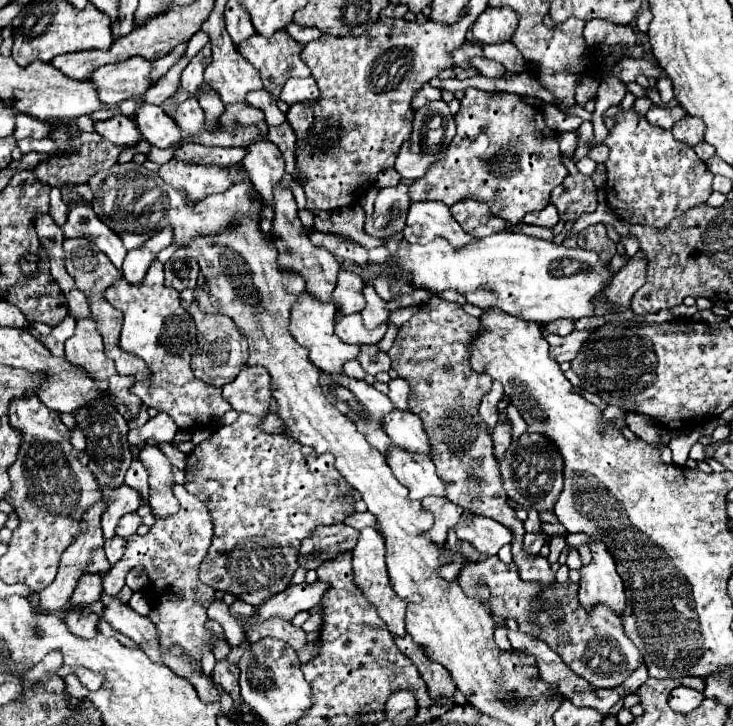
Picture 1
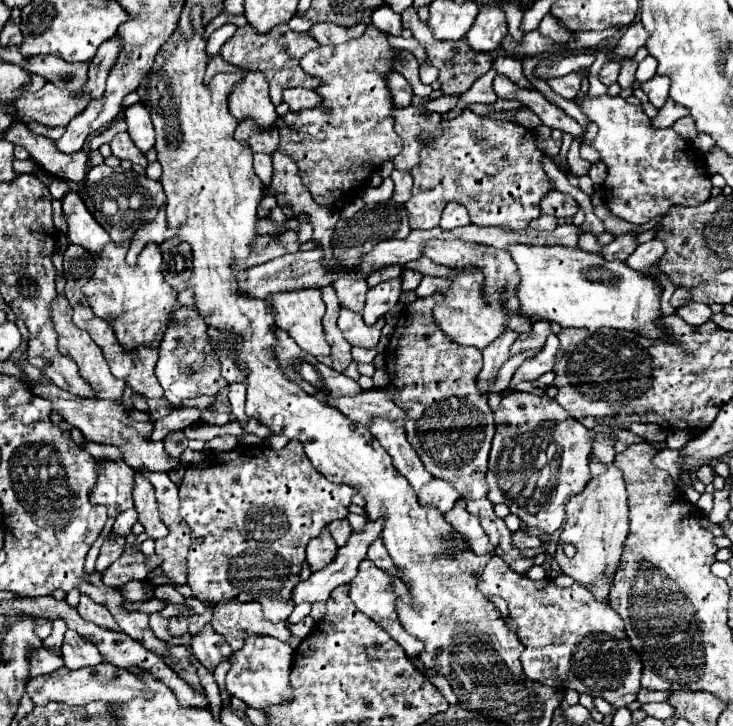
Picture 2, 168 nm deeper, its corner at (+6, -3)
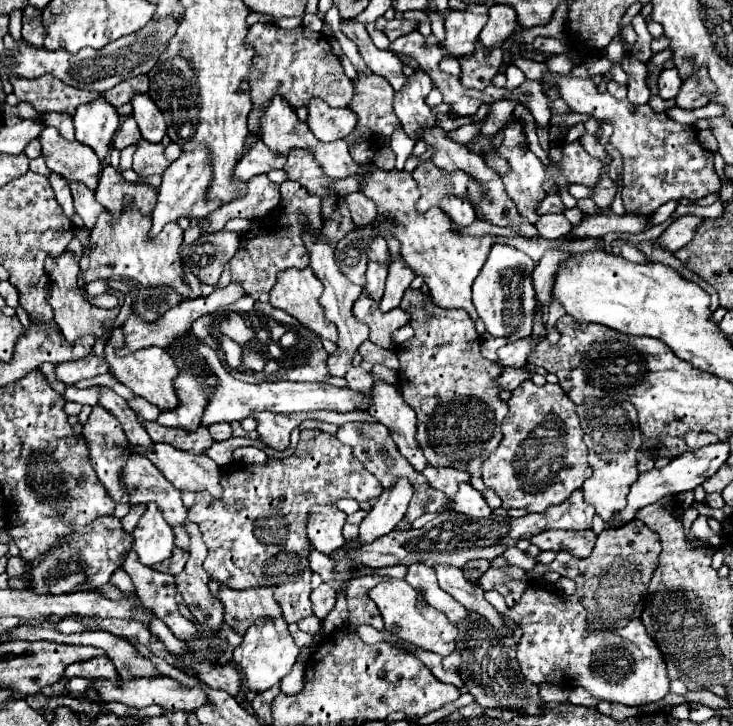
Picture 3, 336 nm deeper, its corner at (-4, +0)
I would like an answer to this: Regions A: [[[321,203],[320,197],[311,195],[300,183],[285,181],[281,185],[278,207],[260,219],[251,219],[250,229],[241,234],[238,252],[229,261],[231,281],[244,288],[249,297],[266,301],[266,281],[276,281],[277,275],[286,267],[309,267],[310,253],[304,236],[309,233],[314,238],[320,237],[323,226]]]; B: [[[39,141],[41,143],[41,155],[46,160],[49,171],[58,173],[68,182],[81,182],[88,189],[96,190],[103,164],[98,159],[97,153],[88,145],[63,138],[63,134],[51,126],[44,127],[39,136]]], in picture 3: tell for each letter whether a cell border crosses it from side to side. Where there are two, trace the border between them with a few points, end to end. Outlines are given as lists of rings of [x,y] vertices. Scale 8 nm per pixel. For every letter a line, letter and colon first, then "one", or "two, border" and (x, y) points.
A: one
B: one

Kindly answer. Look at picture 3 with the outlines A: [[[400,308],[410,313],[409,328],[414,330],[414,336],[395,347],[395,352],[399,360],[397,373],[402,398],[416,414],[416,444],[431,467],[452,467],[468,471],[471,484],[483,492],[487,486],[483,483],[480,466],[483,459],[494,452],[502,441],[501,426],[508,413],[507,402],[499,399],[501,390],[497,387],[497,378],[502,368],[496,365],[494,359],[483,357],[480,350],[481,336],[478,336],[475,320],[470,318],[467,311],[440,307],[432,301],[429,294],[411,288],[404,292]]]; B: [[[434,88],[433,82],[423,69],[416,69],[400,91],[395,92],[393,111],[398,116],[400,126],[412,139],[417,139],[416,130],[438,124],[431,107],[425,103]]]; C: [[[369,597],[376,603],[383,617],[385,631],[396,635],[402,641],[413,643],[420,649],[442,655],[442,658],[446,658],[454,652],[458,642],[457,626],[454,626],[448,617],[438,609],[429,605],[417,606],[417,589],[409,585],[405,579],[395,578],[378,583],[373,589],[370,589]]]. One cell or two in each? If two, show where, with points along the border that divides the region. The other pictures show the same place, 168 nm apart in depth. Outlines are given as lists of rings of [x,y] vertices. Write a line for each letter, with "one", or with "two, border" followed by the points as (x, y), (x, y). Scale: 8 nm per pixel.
A: one
B: one
C: one

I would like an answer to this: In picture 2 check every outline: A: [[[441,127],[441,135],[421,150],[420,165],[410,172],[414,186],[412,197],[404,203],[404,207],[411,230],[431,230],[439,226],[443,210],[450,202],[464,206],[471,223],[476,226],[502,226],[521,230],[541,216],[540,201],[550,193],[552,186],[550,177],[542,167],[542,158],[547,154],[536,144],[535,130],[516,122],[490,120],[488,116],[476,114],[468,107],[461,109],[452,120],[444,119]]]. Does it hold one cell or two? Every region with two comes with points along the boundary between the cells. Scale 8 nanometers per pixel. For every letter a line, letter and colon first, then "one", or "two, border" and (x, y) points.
A: one

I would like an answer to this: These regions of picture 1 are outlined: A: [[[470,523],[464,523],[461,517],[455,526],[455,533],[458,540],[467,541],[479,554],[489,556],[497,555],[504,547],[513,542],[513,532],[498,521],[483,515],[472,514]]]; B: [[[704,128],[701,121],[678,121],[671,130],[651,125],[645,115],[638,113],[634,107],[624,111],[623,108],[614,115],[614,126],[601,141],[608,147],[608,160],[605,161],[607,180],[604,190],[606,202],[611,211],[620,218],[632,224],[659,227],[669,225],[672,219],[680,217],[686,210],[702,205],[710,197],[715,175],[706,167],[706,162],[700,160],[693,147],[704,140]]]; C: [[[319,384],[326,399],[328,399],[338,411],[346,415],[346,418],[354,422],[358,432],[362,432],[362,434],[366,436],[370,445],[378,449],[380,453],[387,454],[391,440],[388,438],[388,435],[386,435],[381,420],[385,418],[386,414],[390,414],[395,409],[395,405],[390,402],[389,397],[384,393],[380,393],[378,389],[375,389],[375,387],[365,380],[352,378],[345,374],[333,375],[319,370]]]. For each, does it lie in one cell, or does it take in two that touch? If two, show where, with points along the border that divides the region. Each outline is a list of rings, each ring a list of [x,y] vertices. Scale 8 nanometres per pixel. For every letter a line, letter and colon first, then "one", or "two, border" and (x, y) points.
A: one
B: two, border (671, 130), (670, 132), (677, 140), (692, 147)
C: one

